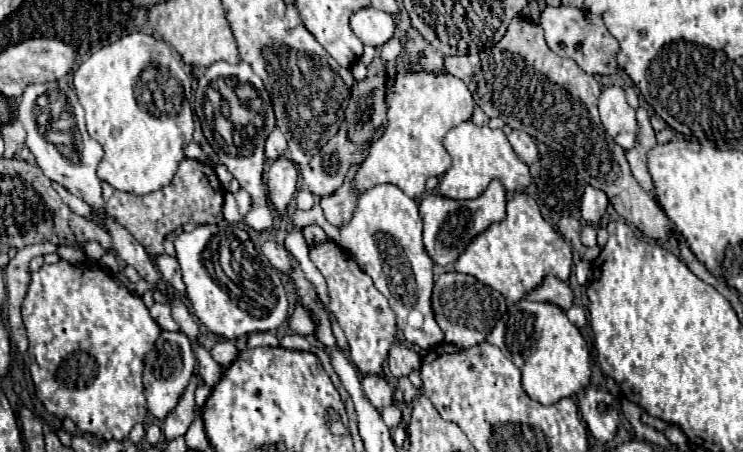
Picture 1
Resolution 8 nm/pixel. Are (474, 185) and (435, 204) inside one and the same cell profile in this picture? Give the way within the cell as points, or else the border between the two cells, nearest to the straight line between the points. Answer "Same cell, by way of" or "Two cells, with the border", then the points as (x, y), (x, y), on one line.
Two cells, with the border (436, 193), (447, 199), (477, 199), (486, 191), (486, 188), (493, 179), (499, 179), (509, 193)

